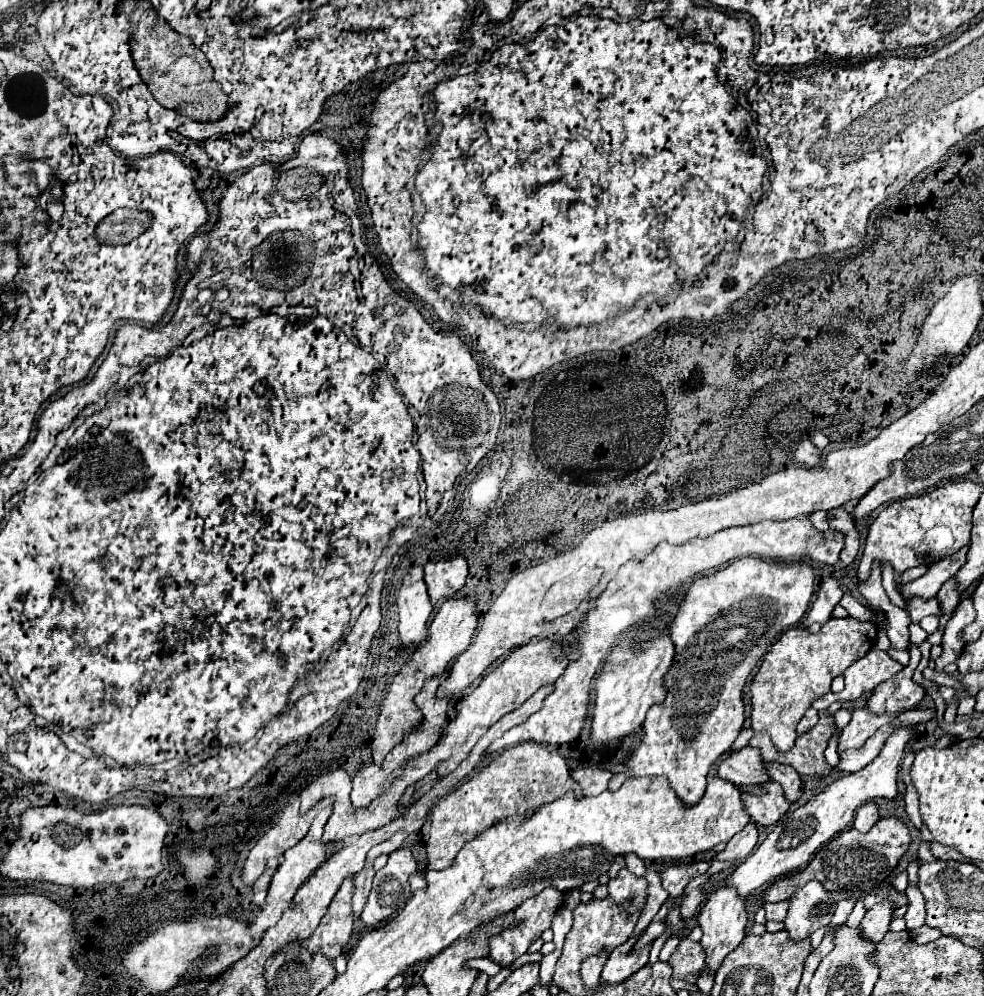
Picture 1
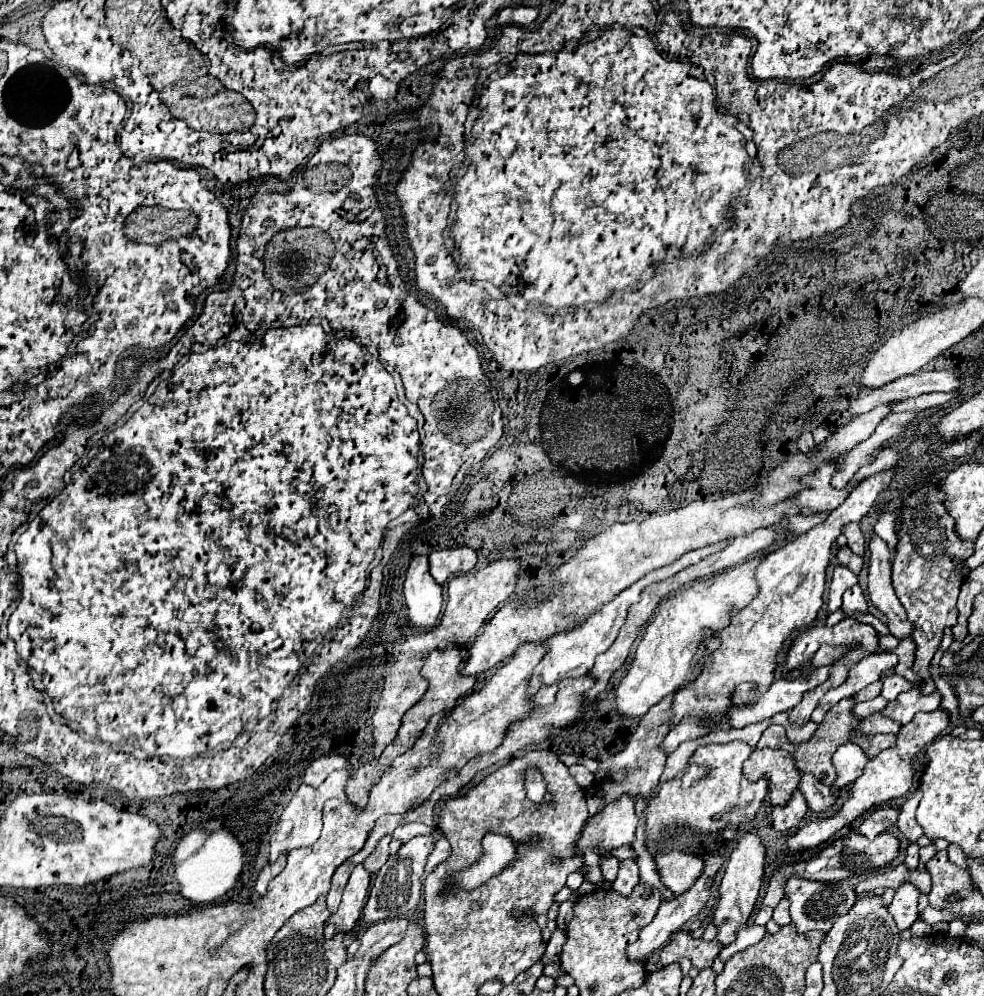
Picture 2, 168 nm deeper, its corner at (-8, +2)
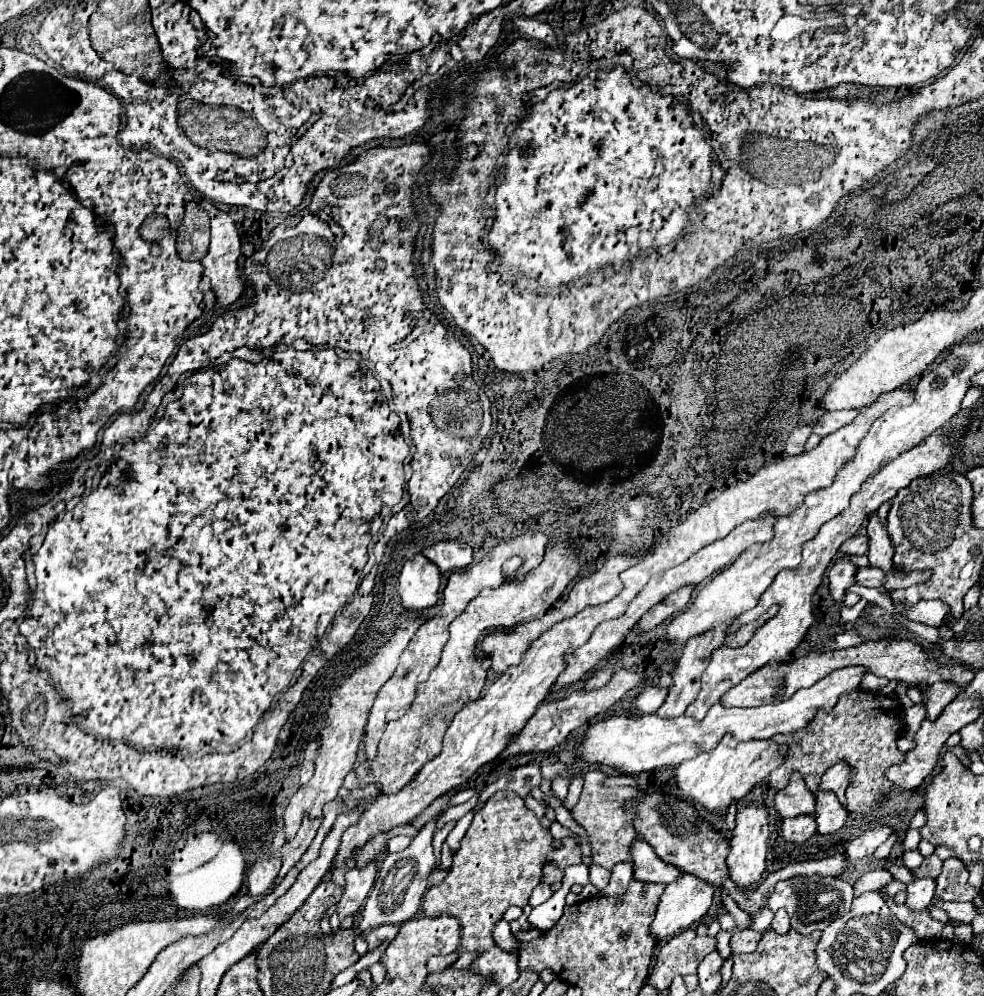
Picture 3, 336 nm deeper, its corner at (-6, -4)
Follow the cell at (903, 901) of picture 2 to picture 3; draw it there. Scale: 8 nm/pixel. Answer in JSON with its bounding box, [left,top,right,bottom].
[905,877,937,911]

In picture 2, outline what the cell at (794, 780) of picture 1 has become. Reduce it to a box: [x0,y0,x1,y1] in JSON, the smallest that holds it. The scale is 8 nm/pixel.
[799,773,835,811]

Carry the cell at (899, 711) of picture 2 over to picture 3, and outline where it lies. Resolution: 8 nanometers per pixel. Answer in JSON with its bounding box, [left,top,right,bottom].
[925,683,959,721]

